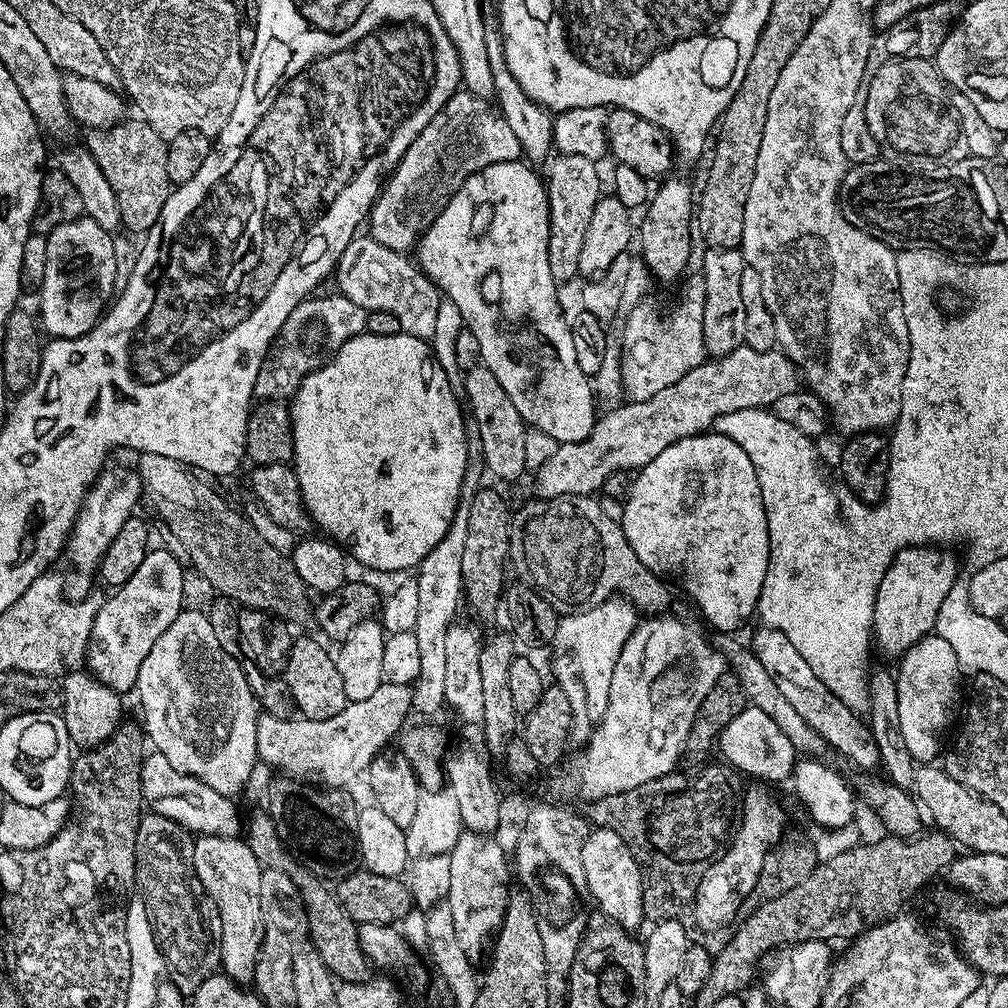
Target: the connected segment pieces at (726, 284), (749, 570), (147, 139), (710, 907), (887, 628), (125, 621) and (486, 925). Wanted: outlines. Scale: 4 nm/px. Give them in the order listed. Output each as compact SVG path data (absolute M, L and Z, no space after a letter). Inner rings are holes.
M708 248L705 253L702 275L706 282L706 306L702 310L702 334L705 353L715 358L745 347L746 310L742 306L742 274L746 265L744 253L734 248Z
M709 430L699 432L698 435L690 438L682 438L678 442L674 442L674 446L666 446L666 450L662 450L662 454L658 454L658 458L654 458L654 462L639 469L635 476L636 481L631 481L626 492L628 501L626 499L623 501L622 511L618 517L618 523L624 530L626 542L630 542L630 550L634 550L634 554L638 554L638 562L642 562L642 566L646 566L655 576L667 578L669 581L677 580L684 587L685 594L700 607L701 614L717 628L717 633L739 633L739 628L751 616L757 615L762 594L762 582L766 582L766 570L770 562L770 534L766 522L766 506L762 502L762 486L758 486L758 474L754 474L754 462L750 462L746 450L742 450L742 446L738 446L738 442L726 438L721 432Z
M128 118L112 128L90 128L83 133L83 147L98 162L98 169L106 176L116 192L118 206L123 209L126 228L132 232L146 234L158 222L162 206L170 188L166 174L167 143L157 131L140 118Z
M771 787L752 788L742 796L742 815L739 817L740 829L731 837L728 849L723 849L724 857L713 859L706 874L702 876L697 888L694 903L697 925L701 929L720 930L723 924L735 921L743 900L755 888L767 854L785 836L784 808L772 797ZM744 812L744 817L743 816Z
M913 546L911 548L904 548L897 556L890 562L890 566L882 574L882 582L878 582L878 590L876 591L876 601L874 602L874 610L872 611L872 623L870 625L870 632L876 635L876 644L880 647L880 652L884 656L894 656L900 658L905 652L910 650L920 639L929 635L935 629L936 622L940 618L940 611L942 610L942 602L946 602L946 598L950 594L950 590L957 587L958 580L956 575L959 574L960 568L956 565L956 560L951 556L951 551L945 550L940 546Z
M149 549L130 581L101 603L85 656L87 669L96 679L121 694L135 689L140 666L148 652L184 610L184 572L185 567L170 551Z
M464 830L458 838L450 855L450 888L446 899L446 907L450 910L452 921L456 927L456 937L460 939L460 945L468 953L469 960L479 961L480 951L484 943L491 941L496 936L507 912L510 885L510 860L504 857L504 848L492 841L491 835L480 830Z

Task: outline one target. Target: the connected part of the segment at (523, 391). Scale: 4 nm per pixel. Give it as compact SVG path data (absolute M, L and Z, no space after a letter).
M491 164L486 166L481 170L481 172L476 172L470 178L466 178L464 185L457 190L455 194L450 198L450 202L446 206L446 210L442 210L442 214L438 214L438 218L432 225L425 230L424 235L415 249L414 256L418 261L419 269L428 276L429 279L437 286L441 293L450 301L454 302L454 306L458 306L458 311L462 313L462 318L466 328L473 332L476 338L478 338L478 343L481 346L481 361L483 367L486 367L490 370L490 374L494 374L494 378L498 378L498 382L502 382L502 390L506 390L506 394L510 394L510 402L514 402L514 407L517 408L518 414L522 414L525 424L529 428L537 428L545 434L548 434L551 438L557 440L558 444L569 444L570 442L582 442L587 438L588 435L592 432L592 428L595 426L598 419L598 401L594 395L594 384L589 376L582 374L582 366L578 366L578 357L574 355L574 338L572 337L572 326L569 320L569 317L566 315L564 317L564 312L560 309L560 300L556 297L556 291L558 291L558 285L556 279L550 274L550 254L548 253L548 243L550 242L550 210L548 209L548 190L545 184L545 181L542 179L541 173L540 176L535 167L529 166L524 172L511 172L511 170L502 164Z

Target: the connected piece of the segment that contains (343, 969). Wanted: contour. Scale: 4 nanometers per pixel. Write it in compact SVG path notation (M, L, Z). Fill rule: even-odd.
M262 808L254 811L249 820L247 817L244 836L250 850L264 868L280 870L298 886L300 897L303 899L305 925L309 939L335 979L344 984L363 984L371 979L370 963L360 944L358 924L350 918L346 910L342 909L335 893L324 886L325 881L302 866L300 861L285 847L272 816Z

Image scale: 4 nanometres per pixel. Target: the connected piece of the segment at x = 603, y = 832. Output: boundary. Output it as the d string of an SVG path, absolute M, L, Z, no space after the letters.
M593 827L582 846L582 870L586 870L588 896L596 899L596 908L614 923L635 930L645 923L643 912L643 878L638 862L626 843L612 829Z

